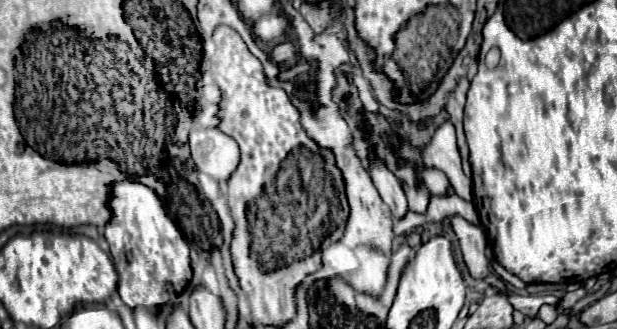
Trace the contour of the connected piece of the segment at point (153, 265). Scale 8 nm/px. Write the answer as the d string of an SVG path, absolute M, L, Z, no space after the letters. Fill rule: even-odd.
M125 179L111 185L109 193L111 219L103 229L109 243L111 259L119 275L119 295L129 307L159 307L177 297L191 279L189 247L163 209L161 199L139 181Z

